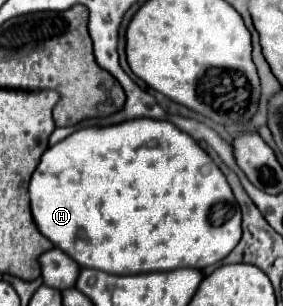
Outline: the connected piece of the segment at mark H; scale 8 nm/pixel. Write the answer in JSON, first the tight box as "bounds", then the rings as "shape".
{"bounds":[30,119,242,275],"shape":[[[134,119],[134,121],[124,121],[124,123],[112,125],[112,127],[90,127],[90,129],[80,129],[76,133],[72,133],[64,141],[56,143],[44,151],[44,155],[30,179],[30,201],[32,201],[34,221],[44,237],[48,237],[66,255],[70,255],[80,267],[98,269],[98,271],[106,271],[106,273],[114,273],[114,275],[172,271],[178,267],[204,269],[204,267],[214,265],[220,259],[224,259],[238,245],[238,241],[242,237],[240,205],[236,203],[226,177],[222,175],[218,165],[212,161],[212,157],[188,133],[180,131],[170,121]]]}

